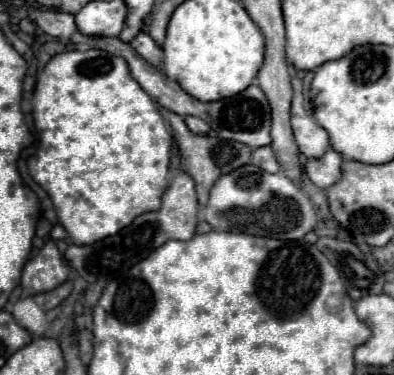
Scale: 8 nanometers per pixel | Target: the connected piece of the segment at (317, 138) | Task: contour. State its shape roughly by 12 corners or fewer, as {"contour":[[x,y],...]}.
{"contour":[[295,90],[291,124],[305,158],[321,158],[329,150],[327,130],[303,108]]}

